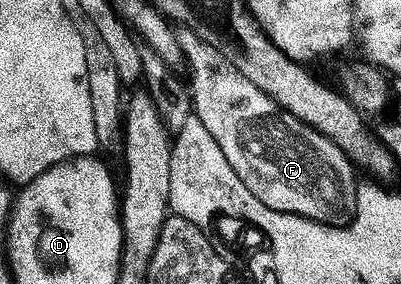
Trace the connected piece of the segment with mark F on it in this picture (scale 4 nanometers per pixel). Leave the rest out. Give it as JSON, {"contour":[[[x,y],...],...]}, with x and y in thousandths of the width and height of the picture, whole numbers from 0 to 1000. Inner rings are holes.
{"contour":[[[446,120],[461,232],[476,243],[471,313],[481,401],[511,437],[521,479],[541,493],[551,535],[561,535],[561,563],[571,563],[571,592],[591,606],[601,648],[661,732],[693,754],[768,768],[810,796],[873,782],[900,669],[885,658],[890,599],[860,535],[728,401],[713,401],[641,296],[601,268],[544,162],[516,141],[504,148],[499,123],[486,120]]]}

